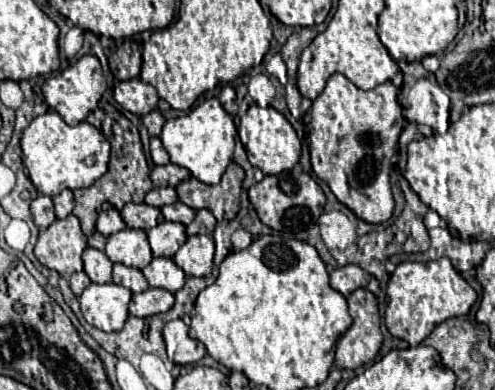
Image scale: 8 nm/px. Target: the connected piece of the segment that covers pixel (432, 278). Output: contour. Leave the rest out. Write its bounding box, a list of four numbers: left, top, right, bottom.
[385,257,477,346]

